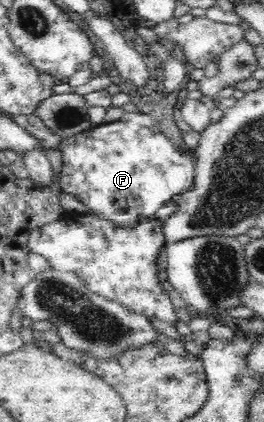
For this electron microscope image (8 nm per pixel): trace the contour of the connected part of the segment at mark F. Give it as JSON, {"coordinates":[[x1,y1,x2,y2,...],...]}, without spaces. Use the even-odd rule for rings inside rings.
{"coordinates":[[125,112,123,116,115,122,103,122,99,125,93,126,91,129,87,129,85,132,65,137,61,142,61,160,62,168,59,174,59,184,67,194,73,194,76,196,79,202,83,202,87,206,89,212,95,213,100,218,110,221,117,227,133,227,135,223,143,222,147,218,155,216,155,212,165,206,165,202,171,200,175,194,183,194,187,192,194,185,194,155,189,151,187,147,183,149,176,148,173,142,171,142,167,136,165,136,161,130,159,130,157,121,150,115,139,112]]}

